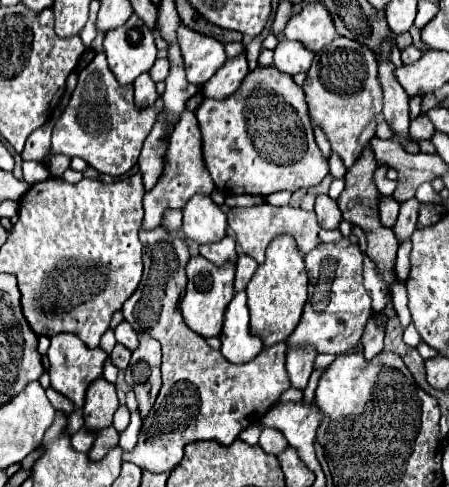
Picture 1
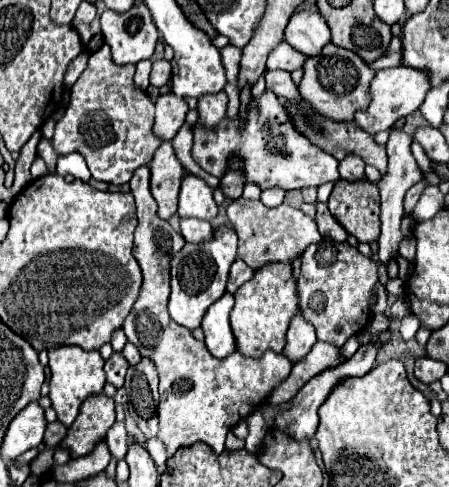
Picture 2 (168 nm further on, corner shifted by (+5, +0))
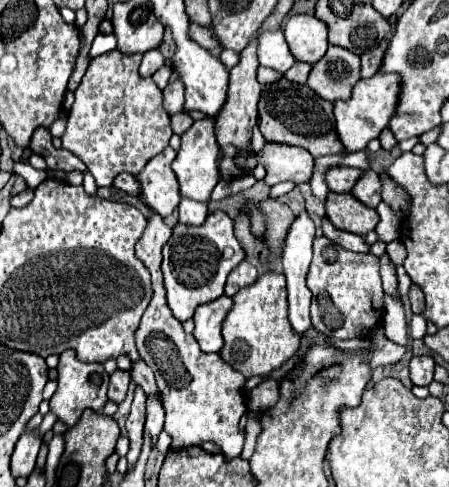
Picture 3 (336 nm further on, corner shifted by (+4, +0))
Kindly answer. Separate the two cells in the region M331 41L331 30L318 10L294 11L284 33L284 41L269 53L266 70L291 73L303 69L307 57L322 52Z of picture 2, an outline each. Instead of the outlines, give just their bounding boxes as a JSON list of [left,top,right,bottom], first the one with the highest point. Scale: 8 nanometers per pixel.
[[284,11,331,56],[266,41,307,73]]

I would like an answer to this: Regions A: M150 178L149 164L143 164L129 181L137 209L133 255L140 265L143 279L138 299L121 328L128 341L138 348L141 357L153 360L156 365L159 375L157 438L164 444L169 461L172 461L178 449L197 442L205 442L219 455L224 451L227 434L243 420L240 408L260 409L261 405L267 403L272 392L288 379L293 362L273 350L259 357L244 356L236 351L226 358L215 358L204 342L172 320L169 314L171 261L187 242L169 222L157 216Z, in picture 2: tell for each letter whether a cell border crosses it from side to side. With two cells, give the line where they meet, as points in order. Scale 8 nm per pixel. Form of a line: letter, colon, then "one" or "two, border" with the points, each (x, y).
A: one

